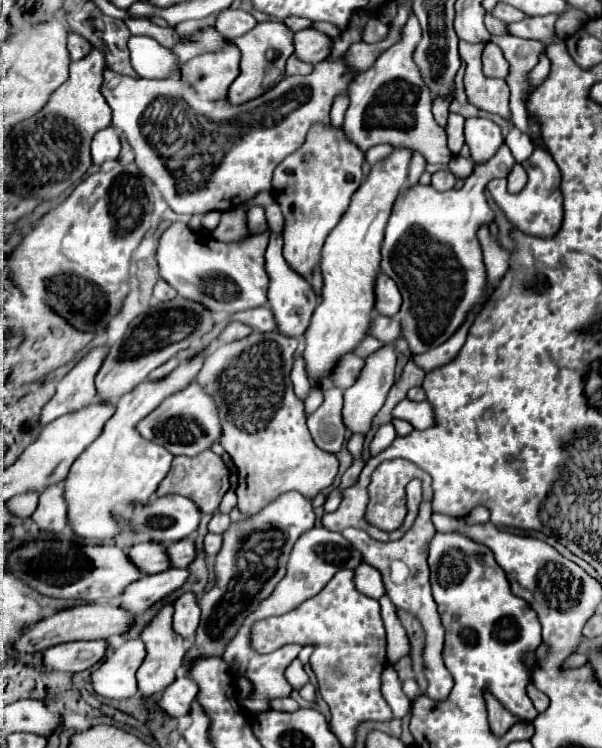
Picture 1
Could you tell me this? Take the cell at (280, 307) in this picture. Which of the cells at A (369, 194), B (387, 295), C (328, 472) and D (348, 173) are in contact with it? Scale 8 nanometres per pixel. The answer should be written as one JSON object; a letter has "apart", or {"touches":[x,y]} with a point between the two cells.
{"A":{"touches":[311,317]},"B":"apart","C":{"touches":[286,334]},"D":{"touches":[288,262]}}

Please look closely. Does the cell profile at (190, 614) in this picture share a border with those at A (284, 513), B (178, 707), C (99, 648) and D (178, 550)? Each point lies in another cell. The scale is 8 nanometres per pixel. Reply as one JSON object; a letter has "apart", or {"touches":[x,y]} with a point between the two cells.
{"A":{"touches":[200,614]},"B":"apart","C":"apart","D":"apart"}

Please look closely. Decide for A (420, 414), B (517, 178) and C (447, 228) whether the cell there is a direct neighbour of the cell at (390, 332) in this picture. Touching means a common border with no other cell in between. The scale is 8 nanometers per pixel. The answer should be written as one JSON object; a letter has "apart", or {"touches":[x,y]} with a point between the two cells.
{"A":"apart","B":"apart","C":{"touches":[399,324]}}

